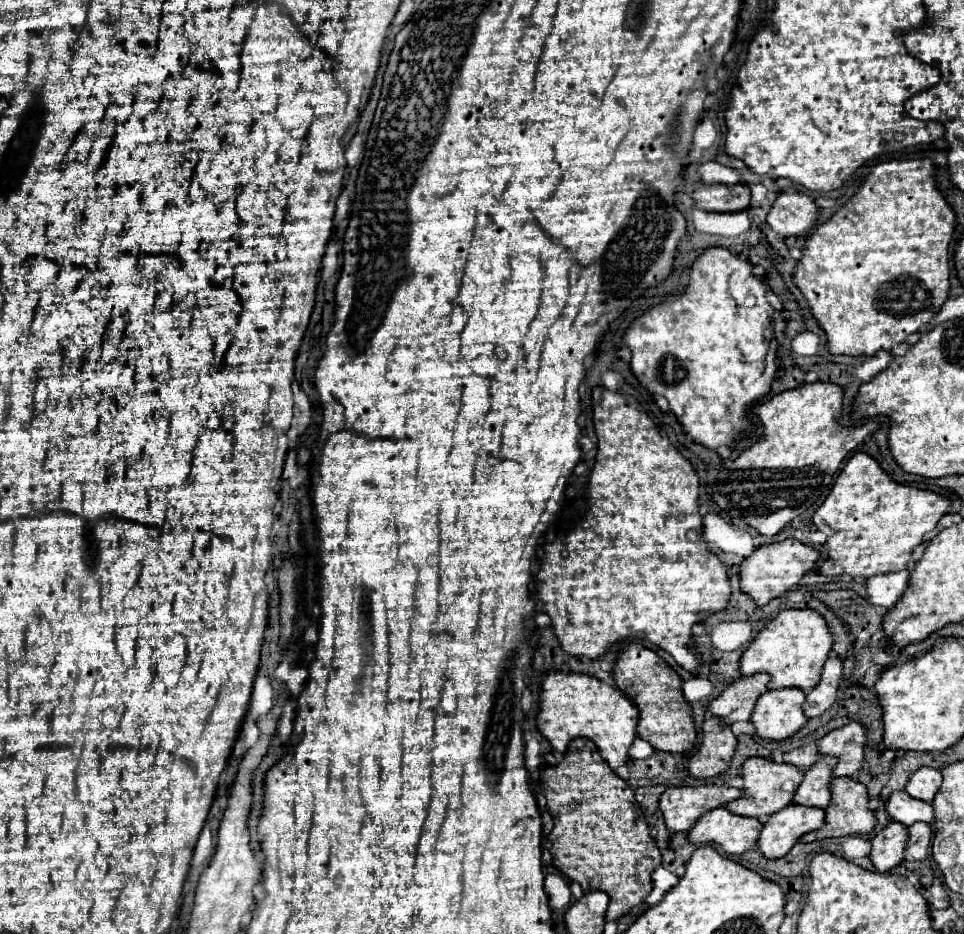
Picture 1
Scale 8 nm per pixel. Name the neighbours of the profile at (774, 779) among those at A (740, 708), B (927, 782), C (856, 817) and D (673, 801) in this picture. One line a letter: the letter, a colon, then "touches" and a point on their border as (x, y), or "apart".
A: apart
B: apart
C: apart
D: touches (735, 799)

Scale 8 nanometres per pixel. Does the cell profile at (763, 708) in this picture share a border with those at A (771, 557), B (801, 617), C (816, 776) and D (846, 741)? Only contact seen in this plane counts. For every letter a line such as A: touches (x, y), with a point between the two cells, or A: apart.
A: apart
B: touches (789, 687)
C: apart
D: apart

